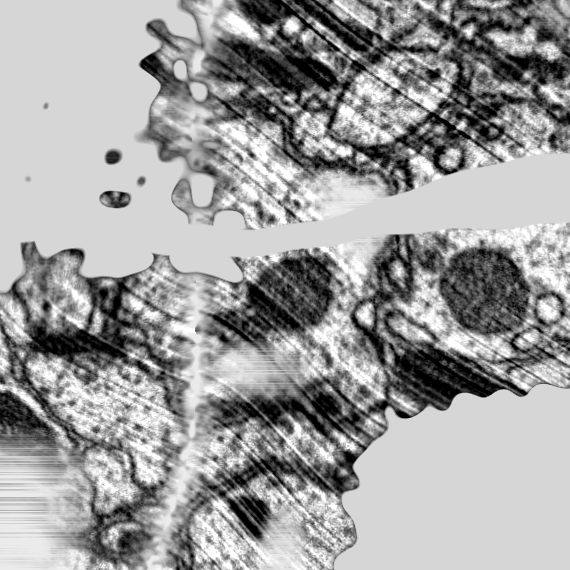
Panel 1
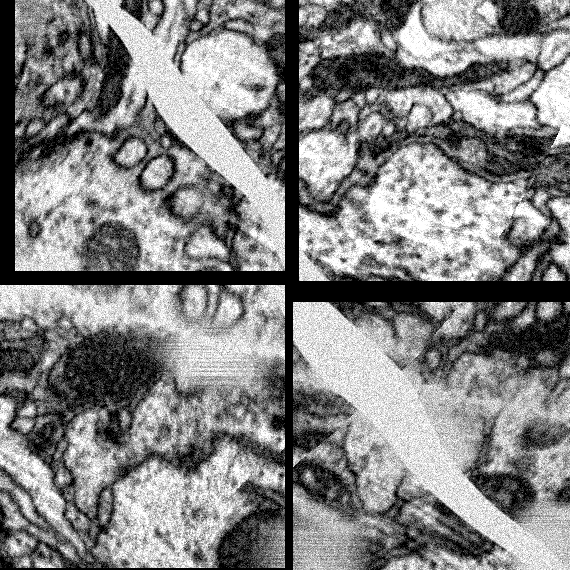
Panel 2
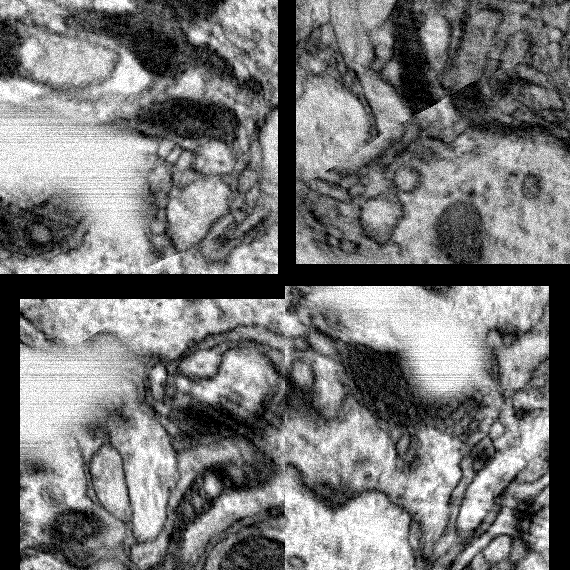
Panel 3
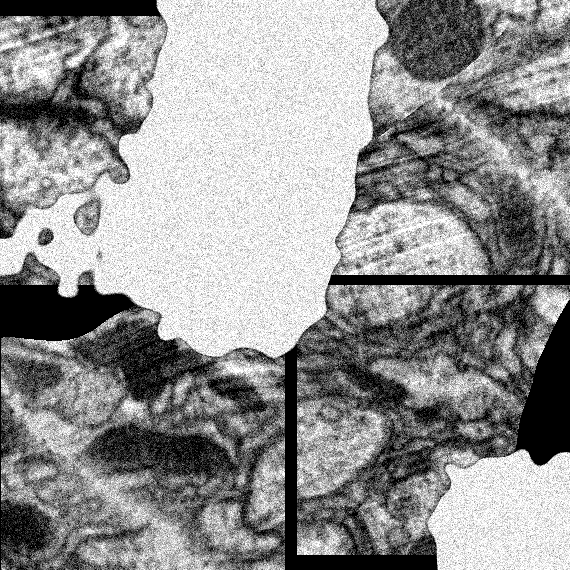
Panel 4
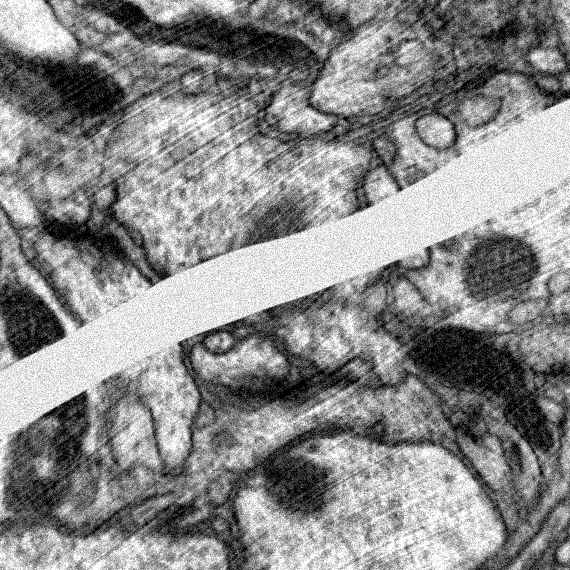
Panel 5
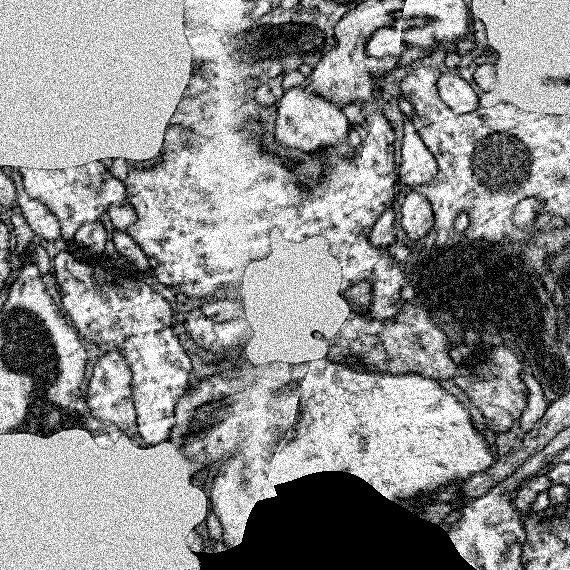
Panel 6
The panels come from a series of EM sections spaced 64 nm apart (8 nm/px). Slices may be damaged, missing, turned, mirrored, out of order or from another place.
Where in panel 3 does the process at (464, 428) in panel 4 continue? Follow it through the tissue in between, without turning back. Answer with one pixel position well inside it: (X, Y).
(537, 98)

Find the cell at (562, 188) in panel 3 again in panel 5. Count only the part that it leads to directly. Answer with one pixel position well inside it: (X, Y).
(569, 223)

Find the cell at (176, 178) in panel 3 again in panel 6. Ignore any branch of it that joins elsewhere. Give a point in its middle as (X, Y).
(293, 79)

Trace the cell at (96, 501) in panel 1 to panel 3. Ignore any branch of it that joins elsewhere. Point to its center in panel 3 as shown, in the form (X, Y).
(110, 482)

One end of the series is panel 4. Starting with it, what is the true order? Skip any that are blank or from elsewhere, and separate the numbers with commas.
4, 1, 5, 6, 2, 3

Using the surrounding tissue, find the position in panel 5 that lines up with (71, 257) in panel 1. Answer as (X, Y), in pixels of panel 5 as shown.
(68, 159)

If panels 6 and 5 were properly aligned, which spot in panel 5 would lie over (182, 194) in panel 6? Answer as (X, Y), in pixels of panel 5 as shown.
(162, 164)

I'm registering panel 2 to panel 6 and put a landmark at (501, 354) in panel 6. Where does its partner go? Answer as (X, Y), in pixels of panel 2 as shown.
(94, 419)

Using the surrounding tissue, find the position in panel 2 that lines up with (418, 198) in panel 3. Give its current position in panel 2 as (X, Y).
(145, 200)

